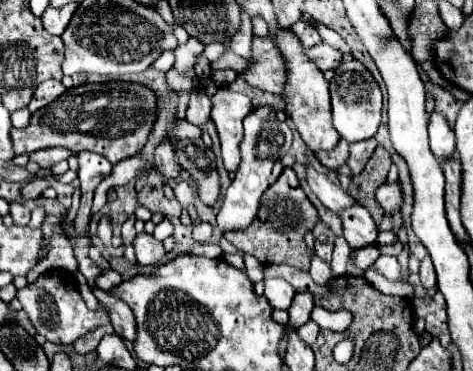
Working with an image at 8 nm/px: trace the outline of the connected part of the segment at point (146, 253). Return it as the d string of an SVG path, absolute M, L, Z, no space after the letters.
M140 232L134 238L134 250L136 250L136 260L140 266L156 266L166 260L166 250L160 240L156 240L152 234Z

